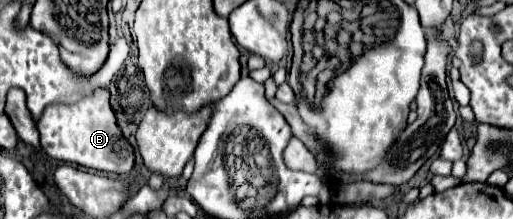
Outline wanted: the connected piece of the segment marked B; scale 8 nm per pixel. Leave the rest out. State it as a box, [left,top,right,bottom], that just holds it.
[37,89,133,175]

